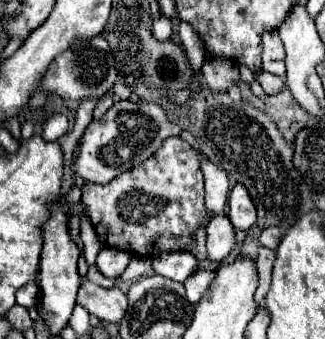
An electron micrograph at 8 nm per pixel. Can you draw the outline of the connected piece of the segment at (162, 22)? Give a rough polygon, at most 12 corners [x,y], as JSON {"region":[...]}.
{"region":[[161,16],[153,22],[153,36],[169,40],[173,24]]}

